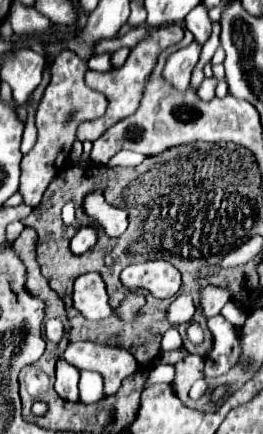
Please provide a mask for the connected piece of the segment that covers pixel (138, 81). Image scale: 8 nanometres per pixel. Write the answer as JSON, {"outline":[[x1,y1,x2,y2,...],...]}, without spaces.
{"outline":[[171,24,171,26,161,26,161,28,149,28,149,38,147,40,141,40,129,54,127,62,113,70,113,72,107,72,107,74,101,74,101,72,93,72,93,70,87,70,85,74,85,82,91,90,97,90,101,92,107,100,109,100,109,106,107,106,107,112,91,122,83,122,79,124,77,128,77,140,95,140,99,138,107,128,111,128,113,124,117,124,119,120,127,118,129,114,133,114,139,106,139,100,141,100,141,94,143,94,143,86,145,86,145,78,147,74,153,70,155,62,157,62,157,56,161,54,161,50,165,50,167,46,171,44,177,44,181,38,183,38,183,28,177,26,177,24]]}

